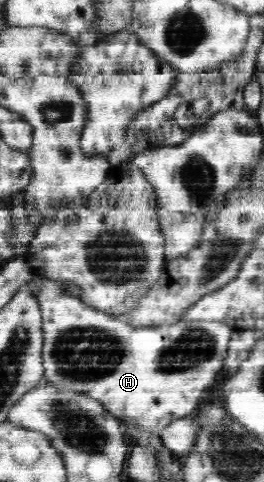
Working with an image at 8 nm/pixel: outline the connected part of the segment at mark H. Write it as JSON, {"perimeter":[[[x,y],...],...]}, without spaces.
{"perimeter":[[[45,281],[47,289],[38,301],[42,315],[43,367],[45,381],[57,389],[69,389],[77,395],[87,395],[105,405],[115,417],[141,419],[144,427],[162,430],[174,419],[192,413],[203,389],[223,369],[227,345],[235,333],[234,325],[207,319],[182,319],[175,325],[159,327],[129,327],[123,319],[117,319],[105,311],[88,306],[77,298],[54,291],[52,281]]]}

